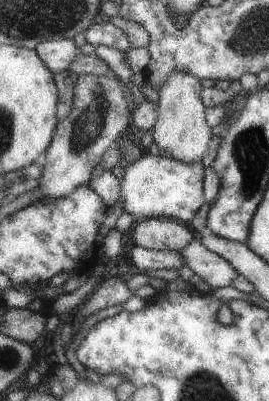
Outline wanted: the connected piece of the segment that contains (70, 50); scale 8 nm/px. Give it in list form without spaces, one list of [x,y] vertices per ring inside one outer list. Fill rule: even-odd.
[[[59,39],[40,42],[35,52],[52,73],[58,73],[68,70],[80,50],[73,39]]]

